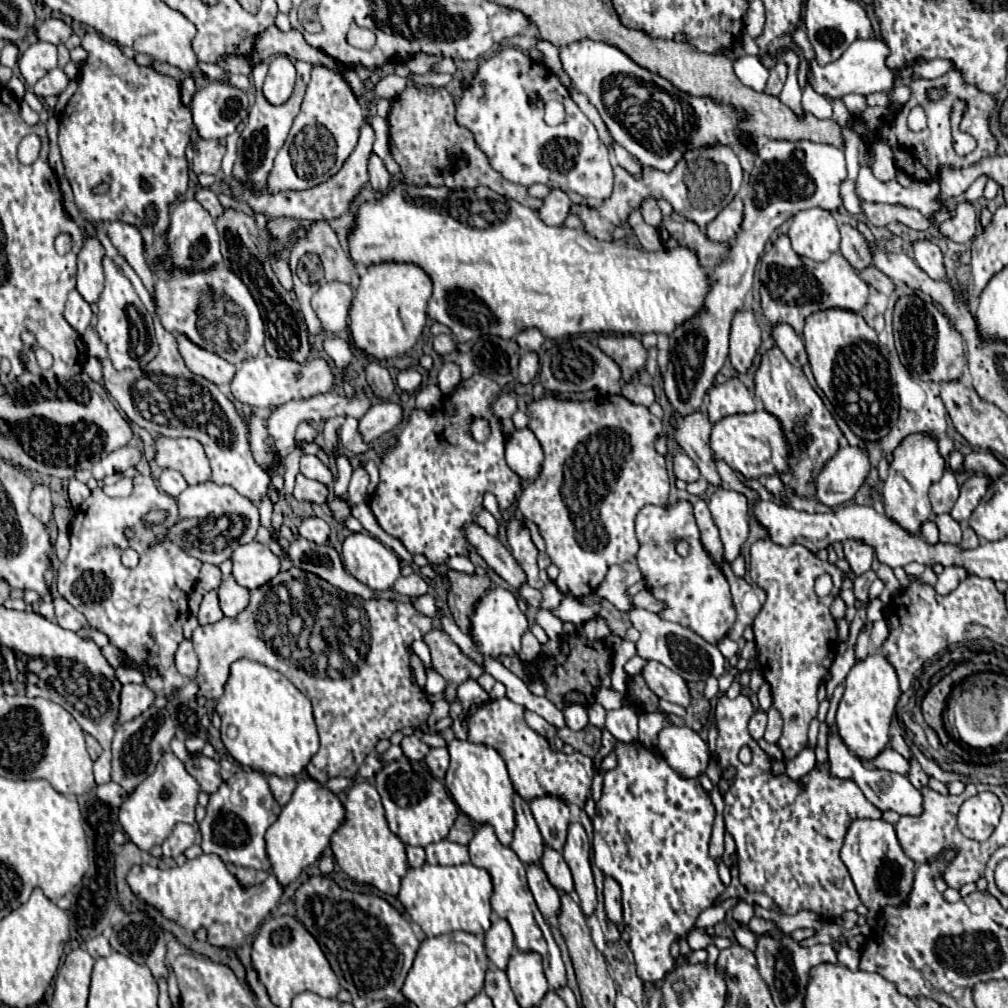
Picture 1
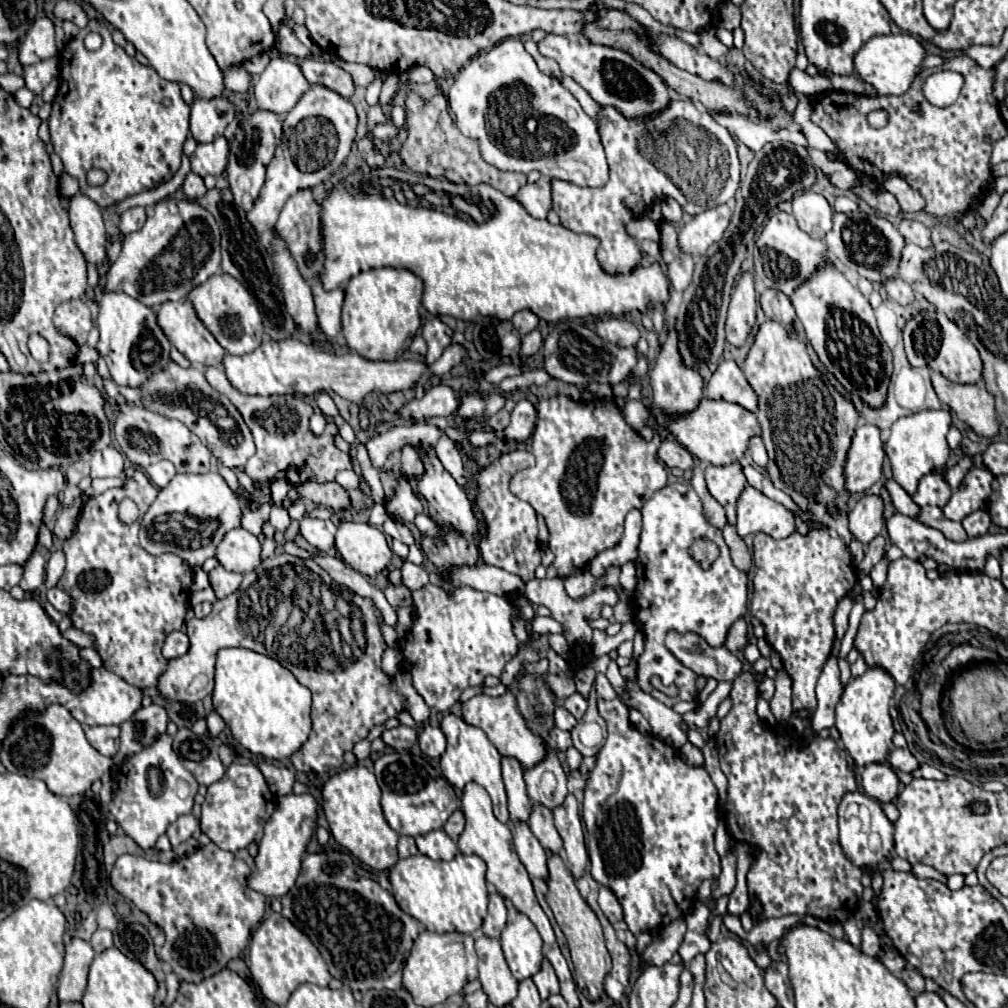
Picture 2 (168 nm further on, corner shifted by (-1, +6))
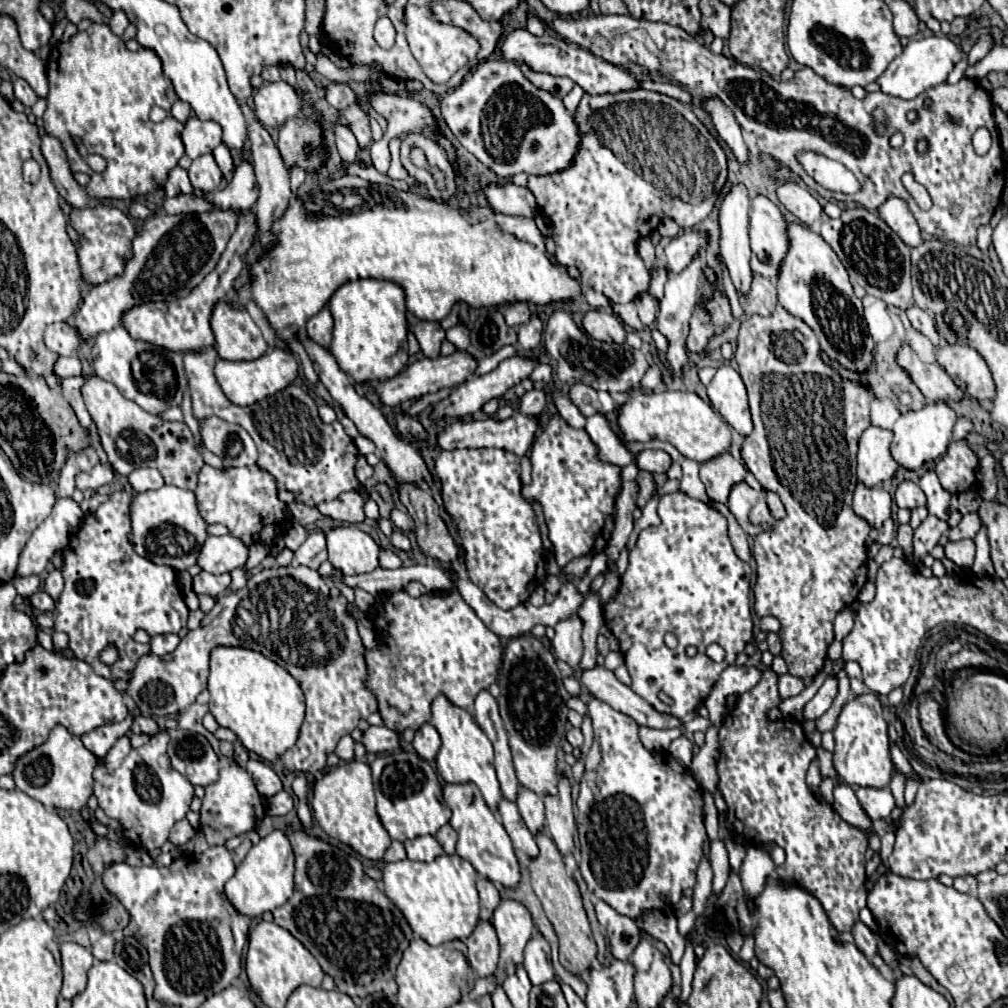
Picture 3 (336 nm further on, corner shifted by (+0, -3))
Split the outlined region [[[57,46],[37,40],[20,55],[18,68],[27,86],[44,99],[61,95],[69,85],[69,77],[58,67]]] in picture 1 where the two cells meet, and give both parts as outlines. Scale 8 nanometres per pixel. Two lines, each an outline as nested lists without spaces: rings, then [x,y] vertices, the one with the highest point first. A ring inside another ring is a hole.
[[[37,40],[20,55],[18,68],[27,86],[31,88],[51,69],[58,67],[57,46]]]
[[[56,67],[56,69],[51,69],[51,71],[47,72],[47,75],[39,79],[30,89],[37,97],[44,99],[51,95],[61,95],[67,89],[69,82],[70,80],[65,74],[65,70]]]

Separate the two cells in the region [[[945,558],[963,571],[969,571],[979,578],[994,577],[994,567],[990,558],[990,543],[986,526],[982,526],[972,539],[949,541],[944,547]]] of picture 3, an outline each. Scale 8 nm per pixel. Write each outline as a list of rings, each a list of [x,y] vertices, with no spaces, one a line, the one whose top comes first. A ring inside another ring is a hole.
[[[982,526],[979,532],[972,538],[975,542],[976,555],[974,564],[971,565],[969,572],[974,573],[979,578],[994,577],[994,567],[990,558],[990,543],[988,542],[988,533],[986,526]]]
[[[972,539],[949,541],[944,549],[945,558],[954,562],[963,571],[969,571],[974,564],[976,547]]]

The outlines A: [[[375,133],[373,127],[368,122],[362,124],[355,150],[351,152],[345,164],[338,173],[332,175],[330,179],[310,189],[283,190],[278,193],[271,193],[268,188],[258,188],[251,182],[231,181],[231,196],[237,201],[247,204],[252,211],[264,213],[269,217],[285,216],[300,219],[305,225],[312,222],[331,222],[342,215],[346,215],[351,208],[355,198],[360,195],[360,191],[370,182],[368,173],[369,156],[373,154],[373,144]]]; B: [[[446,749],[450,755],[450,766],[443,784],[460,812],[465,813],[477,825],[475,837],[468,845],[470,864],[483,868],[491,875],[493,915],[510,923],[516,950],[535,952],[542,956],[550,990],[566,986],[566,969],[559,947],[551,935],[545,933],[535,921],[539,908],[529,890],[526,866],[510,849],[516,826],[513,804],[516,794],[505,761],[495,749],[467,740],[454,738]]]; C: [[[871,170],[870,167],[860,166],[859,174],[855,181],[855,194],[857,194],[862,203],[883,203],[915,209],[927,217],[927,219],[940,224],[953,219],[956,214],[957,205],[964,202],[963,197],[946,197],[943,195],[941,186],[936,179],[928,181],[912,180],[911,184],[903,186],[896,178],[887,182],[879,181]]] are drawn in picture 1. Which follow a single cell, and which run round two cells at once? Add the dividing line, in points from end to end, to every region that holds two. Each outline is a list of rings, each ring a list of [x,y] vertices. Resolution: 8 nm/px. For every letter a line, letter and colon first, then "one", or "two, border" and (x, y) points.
A: one
B: two, border (477, 826), (483, 823), (488, 824), (494, 830), (498, 840), (509, 847)
C: one

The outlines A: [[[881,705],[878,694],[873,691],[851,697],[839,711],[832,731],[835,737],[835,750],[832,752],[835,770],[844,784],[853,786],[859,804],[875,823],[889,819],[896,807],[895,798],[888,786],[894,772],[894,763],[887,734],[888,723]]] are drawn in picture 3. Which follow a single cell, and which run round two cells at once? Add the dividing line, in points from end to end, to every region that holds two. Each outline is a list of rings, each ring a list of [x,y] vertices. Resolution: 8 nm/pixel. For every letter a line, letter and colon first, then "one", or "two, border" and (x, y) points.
A: two, border (853, 786), (855, 784), (887, 786)

